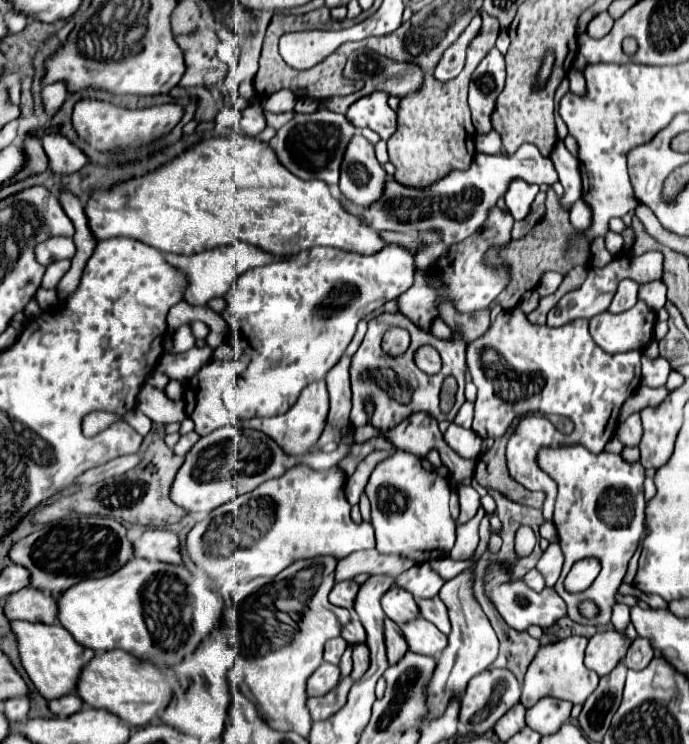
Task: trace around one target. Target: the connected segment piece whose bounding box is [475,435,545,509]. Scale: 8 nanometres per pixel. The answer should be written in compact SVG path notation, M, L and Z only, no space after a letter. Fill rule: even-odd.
M509 435L495 439L495 445L489 451L485 451L481 457L477 457L475 479L483 487L493 487L493 489L501 491L511 501L517 501L517 503L527 505L527 507L541 509L543 507L543 501L545 501L545 493L525 489L521 483L517 483L509 475L507 459L505 459L507 439L509 439Z

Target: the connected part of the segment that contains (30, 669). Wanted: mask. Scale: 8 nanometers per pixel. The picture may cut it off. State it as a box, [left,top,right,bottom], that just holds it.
[13,621,95,699]

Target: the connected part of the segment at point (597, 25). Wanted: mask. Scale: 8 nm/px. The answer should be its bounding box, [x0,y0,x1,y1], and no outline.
[587,13,613,39]

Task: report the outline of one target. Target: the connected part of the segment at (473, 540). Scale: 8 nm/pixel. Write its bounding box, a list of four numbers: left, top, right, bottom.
[451,506,486,559]

